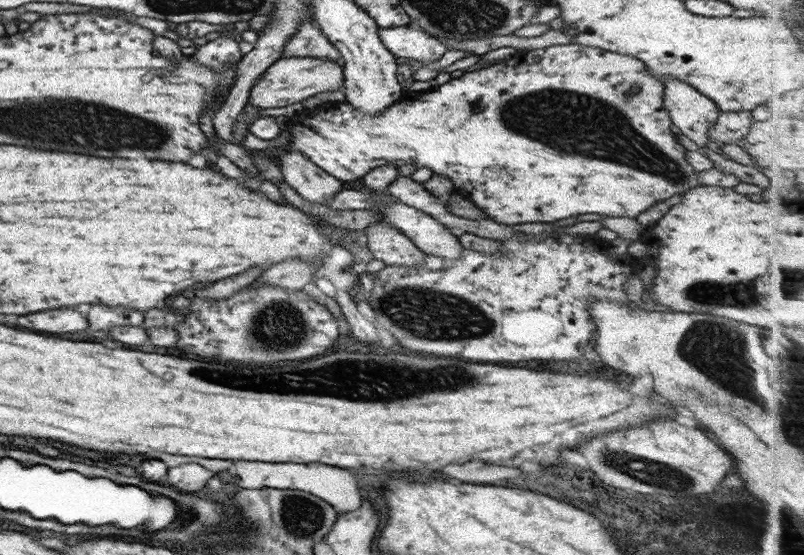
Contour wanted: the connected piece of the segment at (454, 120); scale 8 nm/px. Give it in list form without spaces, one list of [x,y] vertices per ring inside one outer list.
[[[570,42],[566,45],[553,45],[546,46],[545,48],[535,49],[535,50],[524,50],[518,51],[510,59],[501,62],[495,62],[494,64],[489,65],[489,67],[483,67],[480,69],[475,69],[474,71],[463,72],[463,74],[457,78],[450,78],[445,84],[441,86],[436,85],[431,90],[425,91],[424,93],[403,93],[400,99],[397,102],[394,102],[389,108],[382,110],[381,112],[376,112],[375,114],[364,114],[364,112],[359,112],[356,108],[353,108],[350,104],[346,102],[336,102],[331,104],[324,104],[319,106],[318,110],[315,107],[315,112],[297,112],[292,121],[288,124],[287,128],[283,132],[286,132],[289,136],[289,142],[285,146],[282,146],[281,150],[299,150],[299,154],[305,154],[313,164],[321,166],[326,173],[333,175],[333,178],[336,178],[343,185],[349,185],[353,180],[359,180],[366,172],[369,172],[372,168],[383,166],[383,165],[393,165],[395,168],[399,166],[405,166],[405,164],[411,164],[416,166],[417,169],[425,167],[432,170],[433,175],[441,175],[449,178],[453,184],[453,189],[455,193],[465,196],[470,202],[472,202],[479,210],[482,210],[485,215],[495,221],[496,223],[502,225],[513,225],[513,224],[525,224],[525,222],[555,222],[555,220],[563,220],[563,218],[569,218],[569,216],[577,216],[578,214],[603,214],[603,216],[610,217],[627,217],[627,218],[636,218],[638,214],[641,214],[643,210],[647,210],[649,206],[653,206],[655,202],[661,202],[662,200],[677,199],[679,196],[687,193],[691,189],[697,189],[700,186],[699,180],[697,178],[697,171],[686,161],[685,159],[685,148],[677,142],[674,134],[669,130],[669,126],[672,125],[668,114],[664,109],[662,103],[662,94],[663,94],[663,83],[661,80],[653,78],[646,71],[645,65],[637,58],[633,58],[628,54],[619,54],[617,52],[609,50],[601,50],[600,48],[593,48],[592,46],[581,46],[580,44],[571,44]]]

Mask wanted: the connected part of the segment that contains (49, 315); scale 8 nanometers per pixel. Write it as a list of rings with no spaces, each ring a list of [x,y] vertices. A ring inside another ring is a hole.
[[[63,308],[63,310],[49,310],[49,312],[35,312],[35,314],[25,314],[25,316],[5,316],[5,324],[17,328],[33,330],[33,332],[49,332],[49,334],[61,334],[61,332],[77,332],[87,328],[85,318],[73,310],[73,308]]]

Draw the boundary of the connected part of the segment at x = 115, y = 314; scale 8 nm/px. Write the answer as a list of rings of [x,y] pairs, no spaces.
[[[91,306],[87,310],[87,322],[93,330],[109,330],[114,326],[138,326],[143,316],[133,310],[125,308],[105,308],[105,306]]]

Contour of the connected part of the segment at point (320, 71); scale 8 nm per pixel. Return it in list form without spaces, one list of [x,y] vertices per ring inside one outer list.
[[[279,58],[257,80],[248,94],[246,105],[255,108],[281,108],[301,102],[320,92],[333,92],[342,88],[342,68],[337,61],[324,58]]]

